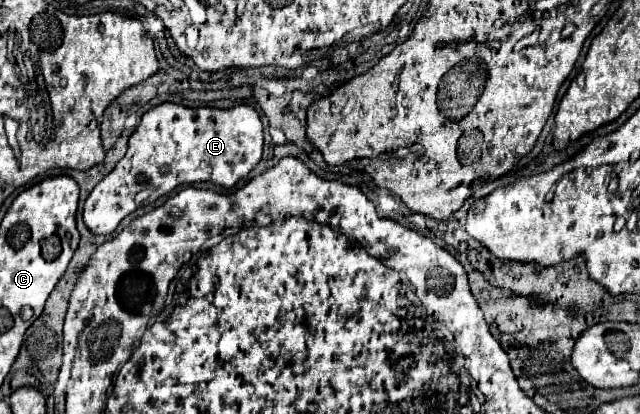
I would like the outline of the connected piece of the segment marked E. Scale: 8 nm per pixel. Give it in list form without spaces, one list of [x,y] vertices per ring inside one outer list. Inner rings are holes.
[[[162,102],[142,116],[130,136],[126,156],[86,198],[84,224],[96,236],[112,234],[118,224],[136,210],[134,196],[142,190],[152,190],[150,198],[154,200],[170,194],[180,184],[212,182],[232,188],[260,162],[262,144],[262,122],[252,106],[240,104],[230,110],[218,110]]]

